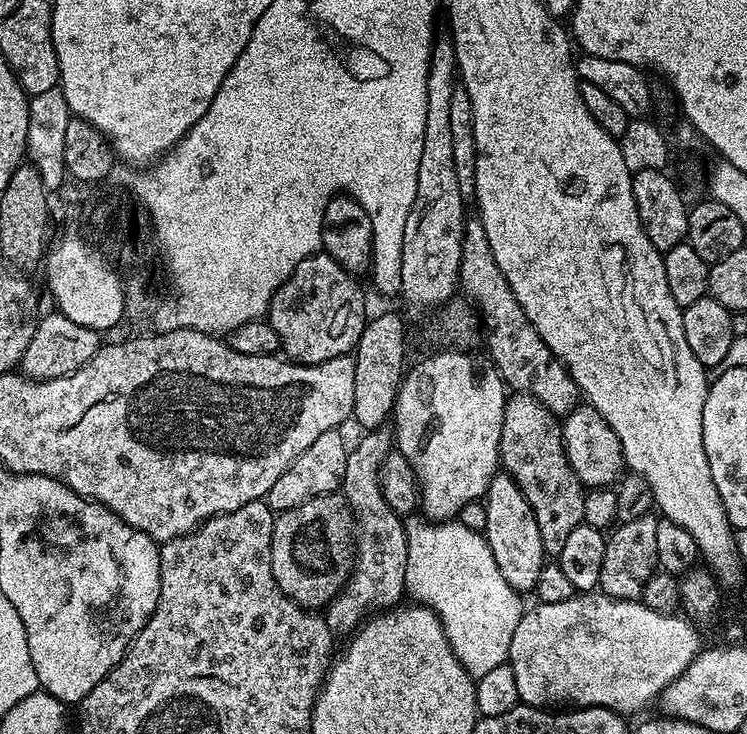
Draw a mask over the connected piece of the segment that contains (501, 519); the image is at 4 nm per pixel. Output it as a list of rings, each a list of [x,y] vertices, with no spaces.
[[[497,474],[482,503],[486,506],[486,526],[482,531],[494,554],[494,562],[498,562],[498,570],[502,570],[502,578],[506,578],[516,592],[531,593],[538,582],[538,574],[544,569],[546,553],[542,546],[542,530],[538,530],[538,518],[530,502],[526,502],[512,476]]]

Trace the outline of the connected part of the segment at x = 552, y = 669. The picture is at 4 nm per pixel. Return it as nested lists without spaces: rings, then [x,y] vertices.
[[[577,594],[571,596],[566,602],[537,603],[535,607],[529,607],[524,613],[522,622],[518,622],[518,626],[514,630],[514,639],[510,642],[510,654],[508,655],[508,664],[513,668],[518,686],[519,703],[529,704],[532,708],[560,710],[565,705],[576,708],[609,708],[611,712],[619,712],[625,718],[632,718],[635,712],[640,712],[643,708],[650,707],[651,704],[653,707],[666,690],[666,686],[670,686],[670,682],[678,679],[686,670],[686,666],[690,666],[690,662],[694,662],[694,658],[702,651],[700,636],[692,629],[695,628],[693,621],[680,614],[650,610],[639,599],[616,600],[612,596],[603,594]]]

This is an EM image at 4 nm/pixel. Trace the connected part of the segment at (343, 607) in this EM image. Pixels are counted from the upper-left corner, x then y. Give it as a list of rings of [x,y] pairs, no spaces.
[[[387,427],[373,428],[363,435],[356,445],[351,445],[342,485],[342,495],[354,521],[352,574],[323,613],[326,626],[337,637],[355,633],[365,618],[397,607],[406,596],[405,521],[388,505],[380,489],[380,466],[393,451],[394,436]]]

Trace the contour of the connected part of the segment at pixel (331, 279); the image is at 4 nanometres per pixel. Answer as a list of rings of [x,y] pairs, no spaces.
[[[323,250],[298,262],[294,274],[272,296],[266,313],[289,361],[321,364],[330,358],[347,356],[355,349],[366,323],[364,292],[356,280],[359,279]]]

